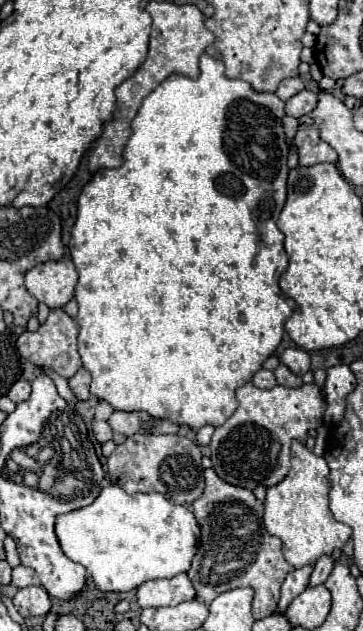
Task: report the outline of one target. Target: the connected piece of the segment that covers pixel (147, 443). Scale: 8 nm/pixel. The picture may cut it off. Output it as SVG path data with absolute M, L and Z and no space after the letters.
M136 433L124 443L116 445L108 457L108 475L112 483L126 489L126 493L160 493L176 505L192 505L204 491L204 473L200 467L202 453L190 439L178 435Z

